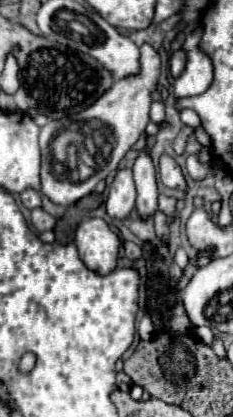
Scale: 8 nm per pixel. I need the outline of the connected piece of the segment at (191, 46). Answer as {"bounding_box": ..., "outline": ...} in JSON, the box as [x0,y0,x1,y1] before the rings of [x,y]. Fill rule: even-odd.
{"bounding_box":[174,23,212,97],"outline":[[[198,23],[186,25],[184,29],[186,41],[182,51],[186,53],[186,67],[180,77],[174,81],[174,95],[176,97],[192,97],[204,93],[212,83],[212,61],[210,57],[200,51],[202,29]]]}

